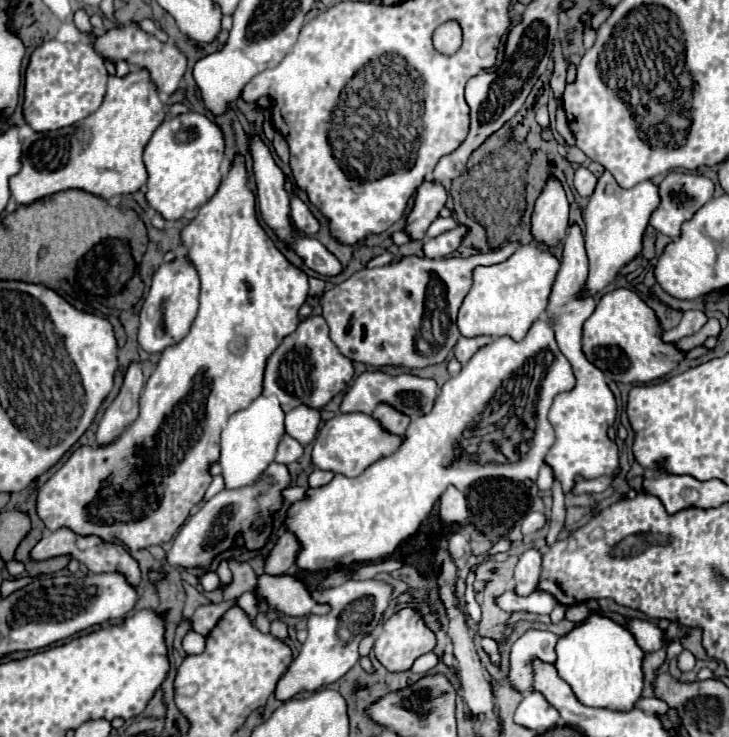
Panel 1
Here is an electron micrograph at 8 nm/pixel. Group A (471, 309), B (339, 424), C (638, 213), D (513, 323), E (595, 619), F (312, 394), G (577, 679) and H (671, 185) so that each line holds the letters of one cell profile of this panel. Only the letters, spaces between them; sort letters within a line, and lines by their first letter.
A D
B
C
E G
F
H

